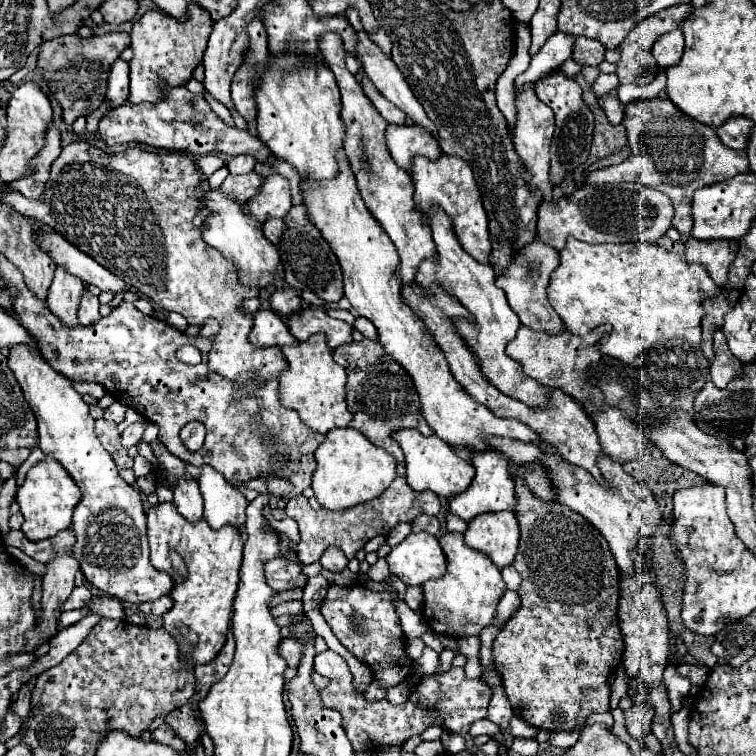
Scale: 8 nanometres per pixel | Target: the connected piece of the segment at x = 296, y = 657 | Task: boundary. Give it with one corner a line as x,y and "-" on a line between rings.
282,638
280,644
278,644
278,654
286,660
286,664
290,668
298,668
302,652
304,652
302,644
296,644
292,638

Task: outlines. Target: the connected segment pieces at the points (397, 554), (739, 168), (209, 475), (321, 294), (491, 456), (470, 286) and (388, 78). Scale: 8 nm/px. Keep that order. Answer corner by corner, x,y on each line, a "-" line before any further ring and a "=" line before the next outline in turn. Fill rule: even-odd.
428,532
408,534
386,556
388,568
406,586
422,586
426,580
440,578
446,572
446,558
438,538
=
650,98
636,100
626,104
624,120
628,132
630,156
626,162
618,166
600,168
588,174
588,184
608,184
608,182
638,182
648,188
664,192
674,204
674,220
672,226
680,234
690,234
692,224
692,194
698,188
724,182
734,178
736,174
748,172
746,152
734,152
726,148
716,136
714,128
706,128
706,124
696,124
684,112
678,112
674,104
666,98
=
202,466
198,484
204,496
204,520
208,522
208,526
218,530
230,524
242,530
248,500
236,488
232,488
226,478
220,476
220,472
214,472
214,468
210,466
=
302,204
292,206
288,216
284,218
286,222
286,230
282,236
282,242
278,246
280,252
280,260
284,266
284,278
288,282
288,286
292,286
294,290
308,290
314,292
318,298
326,300
326,302
338,302
344,296
342,290
342,270
340,264
334,256
334,252
330,250
330,246
326,244
326,240
322,238
322,234
318,232
316,226
310,224
310,220
306,218
306,208
=
484,450
484,452
472,452
472,466
476,468
476,476
472,484
450,498
450,512
458,514
462,520
472,520
478,514
484,512
502,512
502,510
514,510
516,496
514,496
514,482
508,472
508,458
502,456
496,450
=
434,208
432,210
432,238
436,244
436,256
434,258
426,258
422,260
422,264
418,266
416,272
416,282
424,288
432,286
432,284
442,284
446,286
446,290
458,298
458,302
468,308
474,316
476,316
476,324
470,322
458,322
456,328
460,332
460,336
464,338
464,342
468,344
470,352
478,358
480,362
480,370
482,374
496,386
500,388
506,396
522,400
530,406
544,406
548,404
548,386
542,386
534,380
528,380
528,376
522,372
520,364
506,358
506,342
512,340
512,336
516,336
518,328
520,328
520,320
518,316
512,312
512,308
506,302
506,294
496,286
496,274
494,268
490,264
482,264
478,260
474,260
464,248
462,244
456,240
454,228
452,228
452,220
440,210
=
350,8
348,12
346,12
346,18
350,20
350,24
352,24
352,28
356,30
356,36
358,36
358,42
356,42
356,54
358,54
358,58
360,58
360,62
362,62
362,66
364,66
364,72
366,72
366,76
374,82
374,86
380,90
380,94
382,96
386,96
392,104
396,104
400,110
404,110
406,112
406,116
414,122
414,124
420,124
422,128
426,128
428,132
432,132
432,134
436,134
434,132
434,124
430,124
430,120
426,120
426,114
422,112
422,106
418,104
418,100
414,98
414,94
410,92
410,86
406,84
406,80
404,80
404,76
402,76
402,72
398,70
398,66
392,62
392,58
388,58
370,38
368,38
368,34
364,32
364,28
362,28
362,24
360,24
360,18
358,18
358,10
356,8

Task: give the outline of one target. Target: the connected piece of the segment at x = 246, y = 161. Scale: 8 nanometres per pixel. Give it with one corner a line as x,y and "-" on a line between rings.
240,154
240,156
234,156
230,162
228,162
228,170
230,174
244,174
244,172
250,172
254,168
256,160
254,156
248,156
248,154

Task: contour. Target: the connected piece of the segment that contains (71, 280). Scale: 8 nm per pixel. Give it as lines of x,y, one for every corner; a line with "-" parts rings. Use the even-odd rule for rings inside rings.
56,268
56,276
50,286
46,304
50,306
50,312
54,312
54,316
68,328
80,326
78,306
82,300
82,292
84,282
80,278
68,274
64,268

